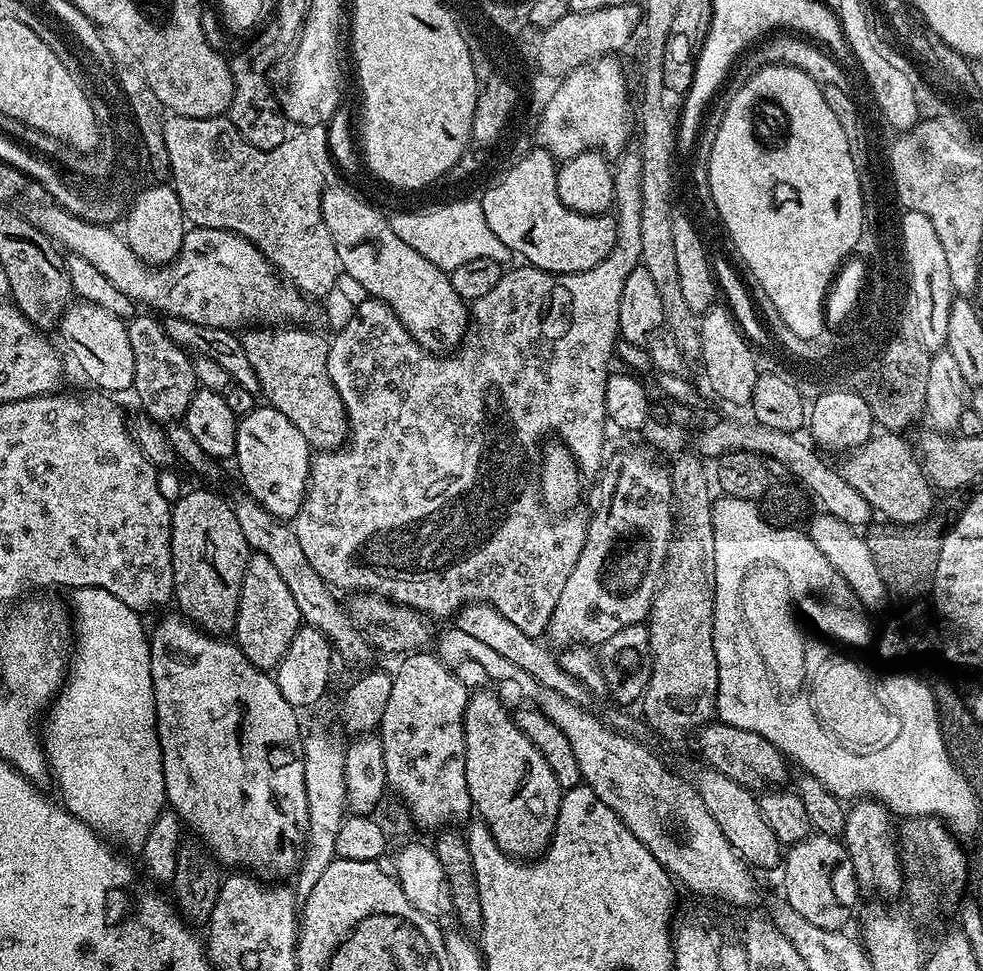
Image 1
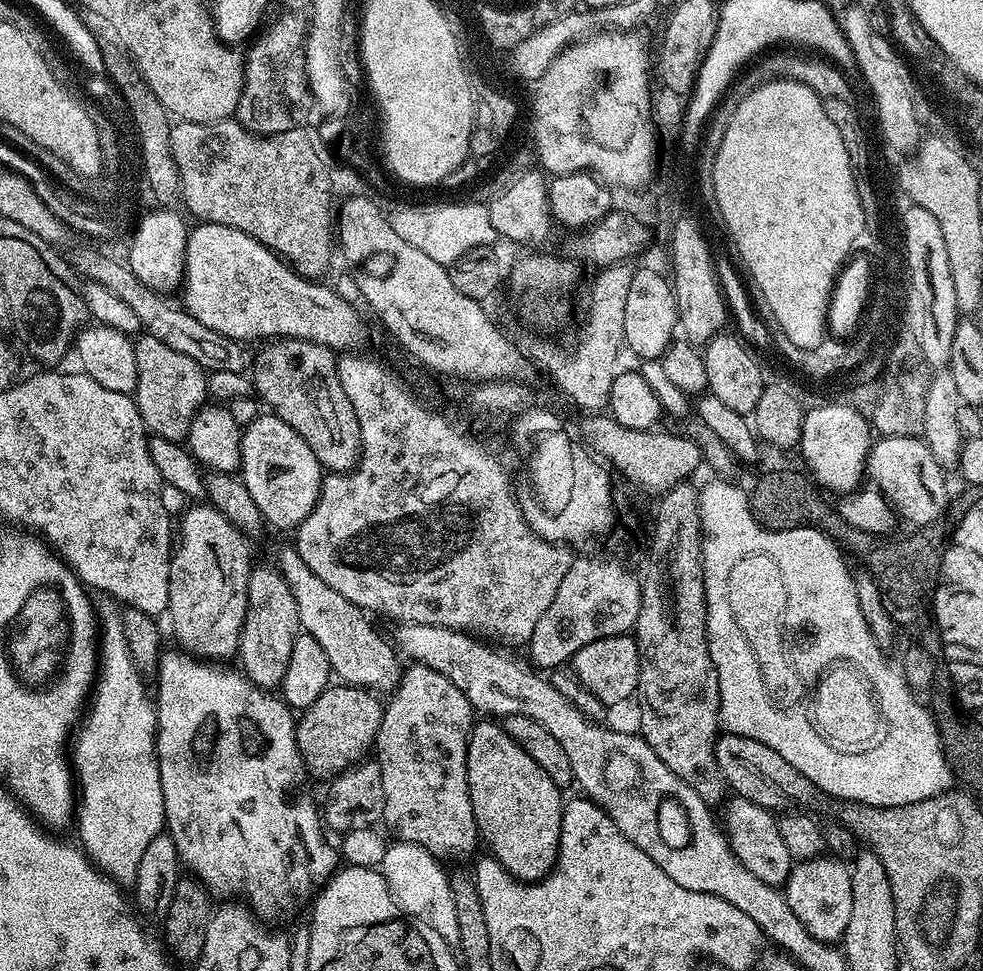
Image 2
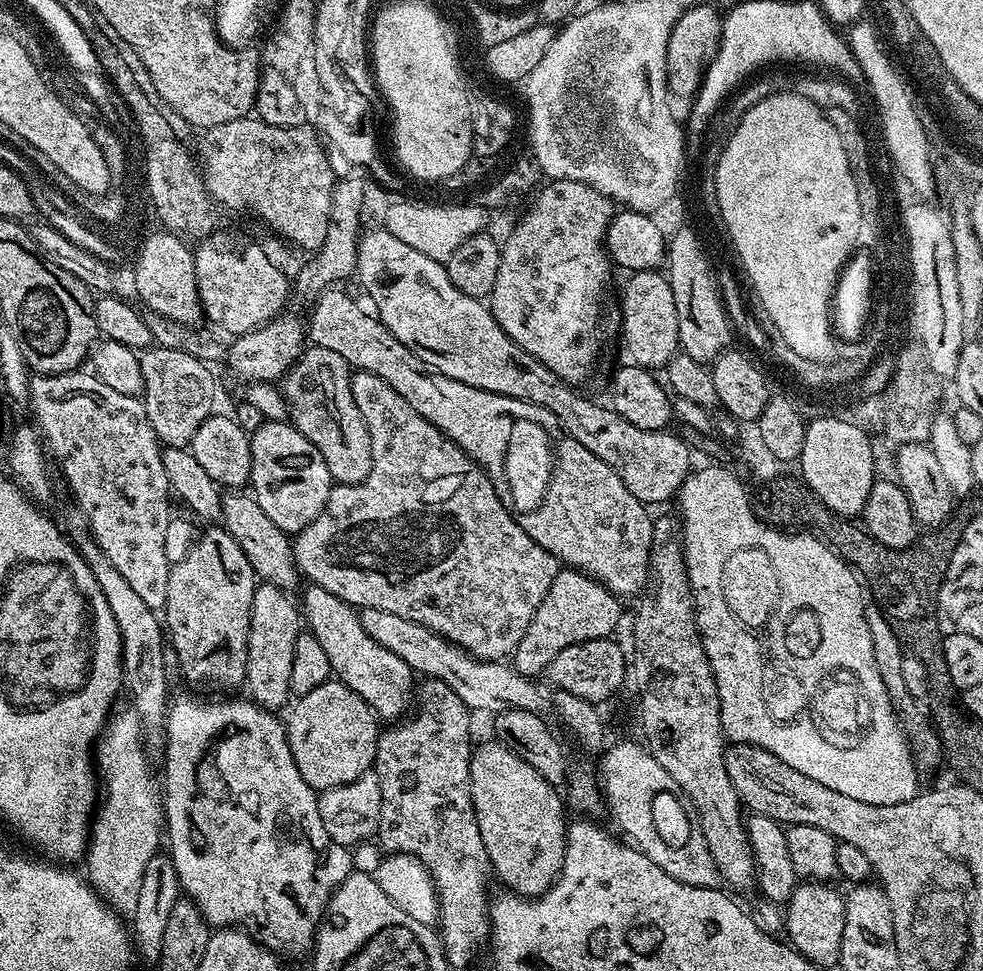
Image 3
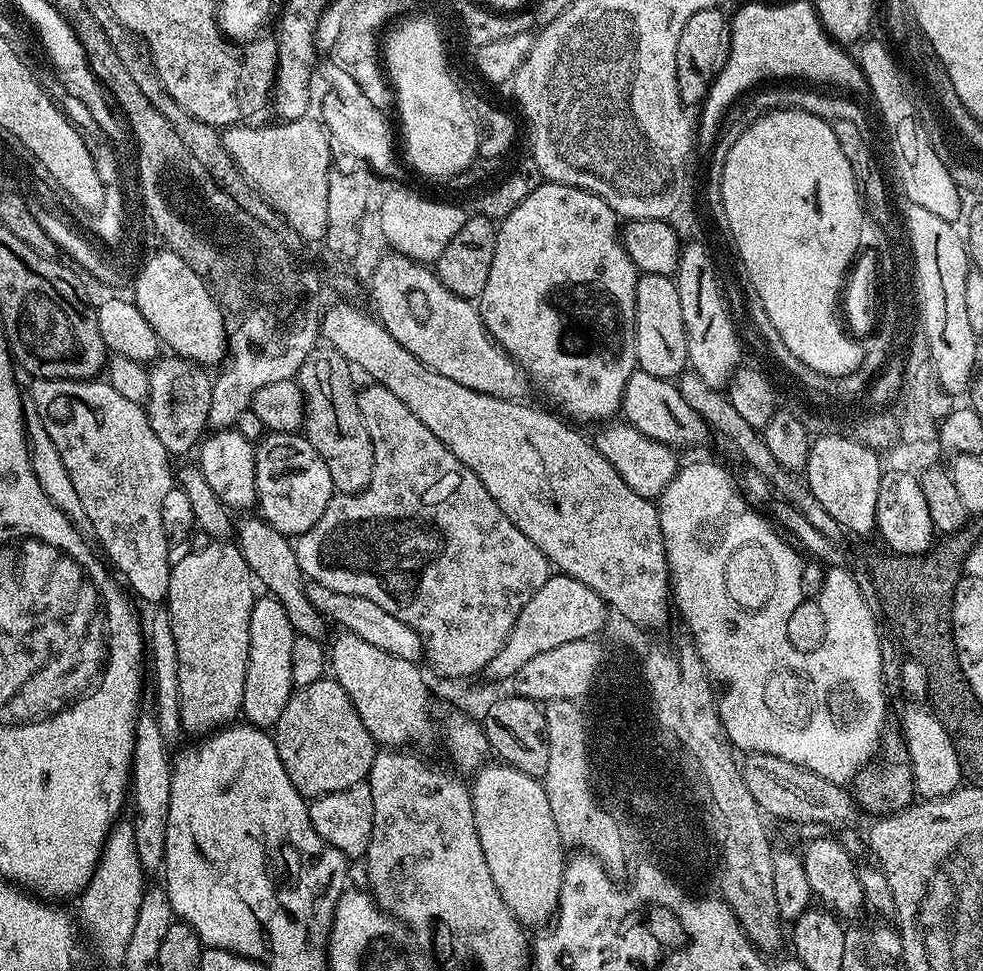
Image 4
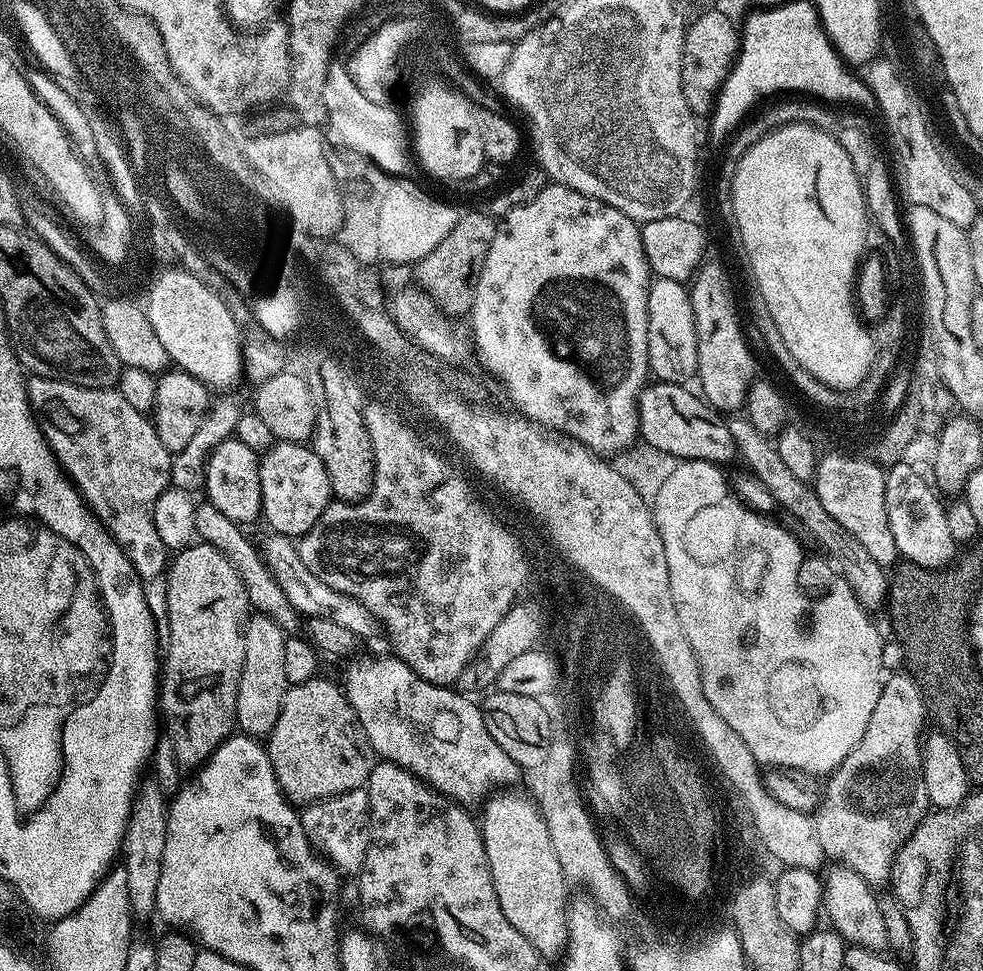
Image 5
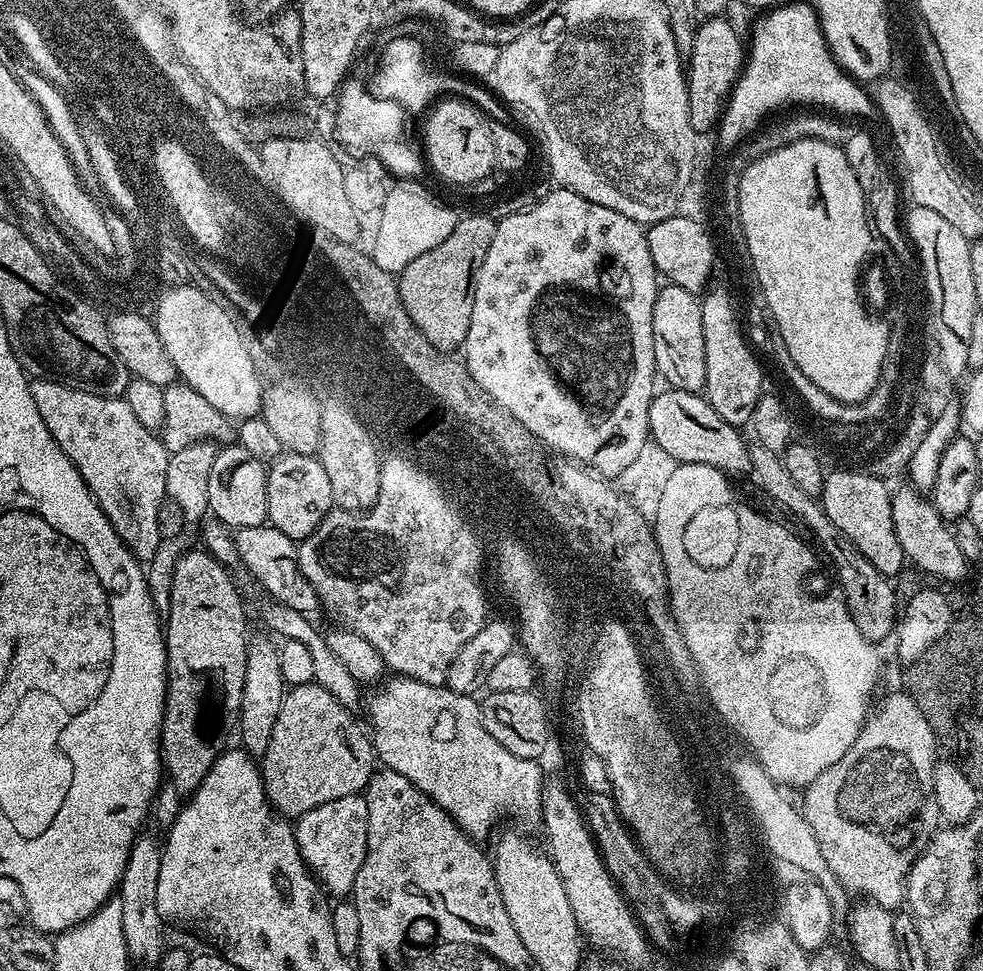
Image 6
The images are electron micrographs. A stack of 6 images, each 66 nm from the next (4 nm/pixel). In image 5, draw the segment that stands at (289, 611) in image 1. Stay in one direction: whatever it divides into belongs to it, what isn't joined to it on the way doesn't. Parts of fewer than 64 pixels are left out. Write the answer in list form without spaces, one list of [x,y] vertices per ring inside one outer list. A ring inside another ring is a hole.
[[[253,613],[248,619],[244,632],[246,658],[235,704],[237,727],[243,735],[266,738],[279,718],[283,698],[290,687],[285,665],[287,637],[287,633],[264,613]]]

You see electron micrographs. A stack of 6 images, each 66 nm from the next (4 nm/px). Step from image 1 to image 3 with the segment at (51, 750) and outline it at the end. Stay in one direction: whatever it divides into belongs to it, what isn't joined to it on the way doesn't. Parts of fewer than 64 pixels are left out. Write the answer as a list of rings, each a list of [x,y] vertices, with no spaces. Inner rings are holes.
[[[131,706],[118,712],[105,724],[98,741],[102,795],[90,821],[86,879],[117,916],[131,918],[134,910],[138,910],[138,894],[142,887],[142,874],[146,874],[146,862],[161,851],[166,825],[162,792],[157,777],[156,780],[152,777],[153,765],[144,751],[138,714]]]

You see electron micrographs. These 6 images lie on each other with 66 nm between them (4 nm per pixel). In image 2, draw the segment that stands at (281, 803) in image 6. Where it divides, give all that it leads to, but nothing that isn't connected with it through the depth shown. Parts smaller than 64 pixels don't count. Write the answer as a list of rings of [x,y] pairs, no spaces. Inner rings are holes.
[[[332,684],[299,717],[296,741],[305,767],[313,773],[339,774],[359,763],[375,745],[383,703],[371,689]]]

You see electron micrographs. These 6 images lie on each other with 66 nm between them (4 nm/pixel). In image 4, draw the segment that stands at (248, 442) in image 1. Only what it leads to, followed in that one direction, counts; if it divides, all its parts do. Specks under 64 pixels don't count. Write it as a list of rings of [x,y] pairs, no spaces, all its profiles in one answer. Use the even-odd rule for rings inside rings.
[[[271,432],[255,445],[256,498],[258,512],[274,530],[289,538],[298,538],[326,511],[334,489],[330,470],[308,437],[296,432]]]

